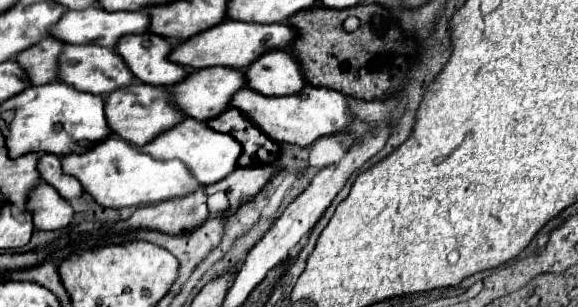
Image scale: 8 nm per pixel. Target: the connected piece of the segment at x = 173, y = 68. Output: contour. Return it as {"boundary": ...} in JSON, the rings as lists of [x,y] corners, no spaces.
{"boundary":[[[151,32],[123,38],[123,42],[115,46],[115,50],[127,58],[127,66],[131,66],[135,78],[153,86],[173,86],[187,76],[183,66],[169,60],[171,48],[173,44]]]}

